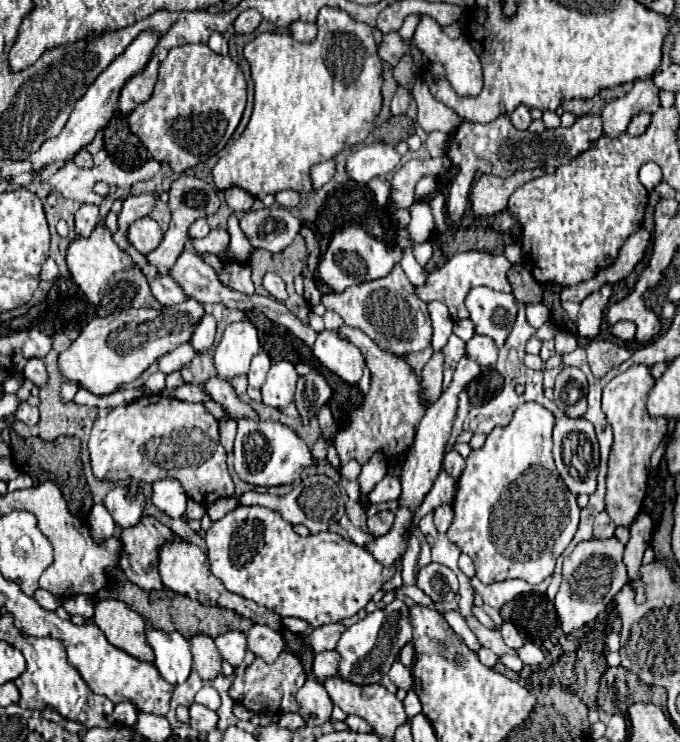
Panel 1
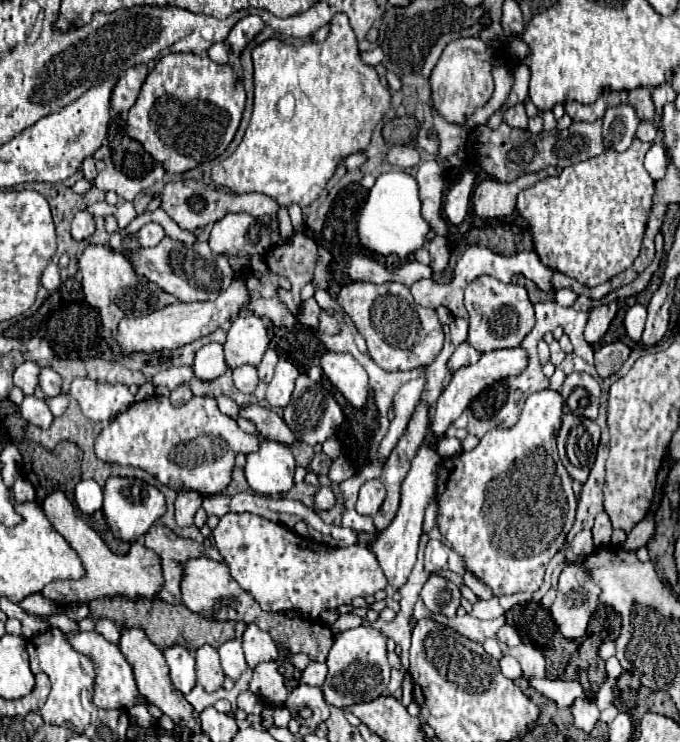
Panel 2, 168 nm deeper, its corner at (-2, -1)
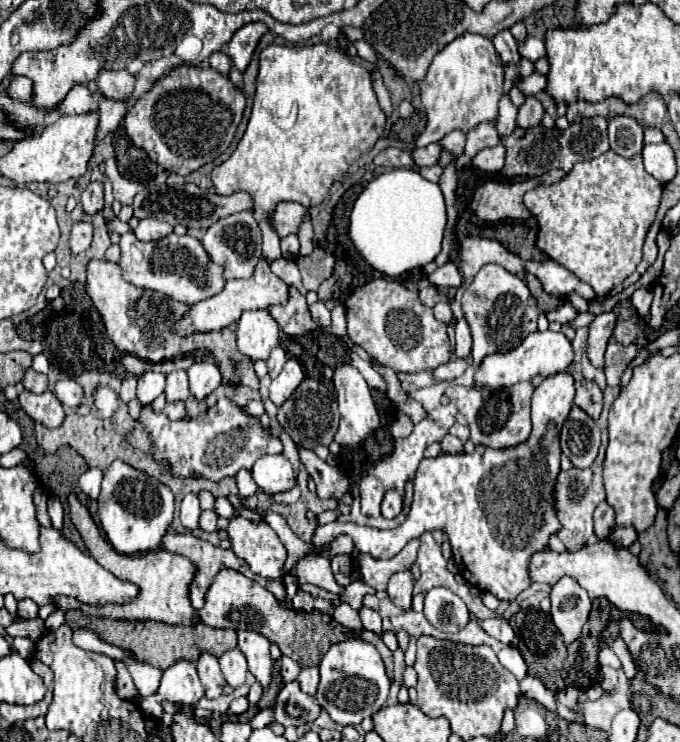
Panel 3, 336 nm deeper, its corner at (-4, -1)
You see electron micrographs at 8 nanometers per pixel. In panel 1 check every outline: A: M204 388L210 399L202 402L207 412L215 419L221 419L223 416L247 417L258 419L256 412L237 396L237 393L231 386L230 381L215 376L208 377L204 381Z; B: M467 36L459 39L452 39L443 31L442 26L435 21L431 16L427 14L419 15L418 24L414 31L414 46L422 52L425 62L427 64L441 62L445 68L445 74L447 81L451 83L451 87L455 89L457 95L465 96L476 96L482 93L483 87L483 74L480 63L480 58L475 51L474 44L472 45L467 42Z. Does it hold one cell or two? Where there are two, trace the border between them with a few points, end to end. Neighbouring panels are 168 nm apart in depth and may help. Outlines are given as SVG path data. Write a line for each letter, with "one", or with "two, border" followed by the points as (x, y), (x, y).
A: two, border (210, 398), (214, 399), (230, 415)
B: one

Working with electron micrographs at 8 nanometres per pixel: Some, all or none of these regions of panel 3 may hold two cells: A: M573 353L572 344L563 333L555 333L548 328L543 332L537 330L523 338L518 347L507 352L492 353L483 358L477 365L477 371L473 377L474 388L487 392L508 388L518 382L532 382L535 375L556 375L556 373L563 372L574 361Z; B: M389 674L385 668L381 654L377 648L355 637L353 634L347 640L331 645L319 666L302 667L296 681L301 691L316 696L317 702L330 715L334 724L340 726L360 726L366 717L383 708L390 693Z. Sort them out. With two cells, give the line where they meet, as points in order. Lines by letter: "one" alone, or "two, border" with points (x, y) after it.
A: one
B: two, border (318, 666), (319, 682), (315, 691), (316, 695)

